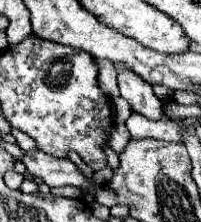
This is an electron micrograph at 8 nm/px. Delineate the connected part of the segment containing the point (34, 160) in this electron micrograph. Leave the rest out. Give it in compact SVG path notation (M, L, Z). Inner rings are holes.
M28 150L28 152L24 152L22 162L30 176L40 178L50 188L76 186L76 188L88 188L92 192L98 188L98 186L90 184L90 180L68 158L54 158L40 150Z

